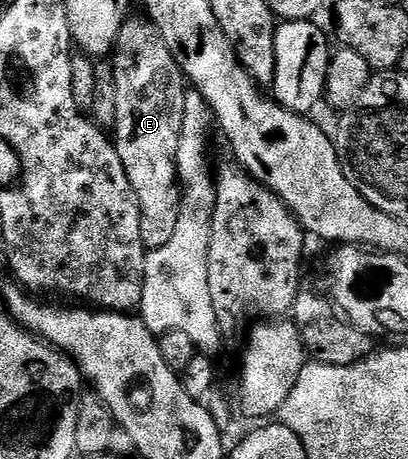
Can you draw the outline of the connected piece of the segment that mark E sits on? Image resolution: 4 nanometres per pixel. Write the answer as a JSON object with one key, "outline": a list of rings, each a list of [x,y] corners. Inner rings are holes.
{"outline":[[[130,16],[123,21],[114,41],[112,65],[116,88],[116,116],[112,127],[112,141],[124,164],[128,184],[132,184],[132,192],[136,192],[136,200],[140,204],[140,240],[147,251],[151,251],[168,244],[168,239],[176,228],[178,205],[182,202],[174,154],[180,144],[184,100],[188,93],[188,86],[172,52],[168,52],[168,44],[164,44],[164,36],[160,36],[153,22],[145,16],[139,18]]]}

